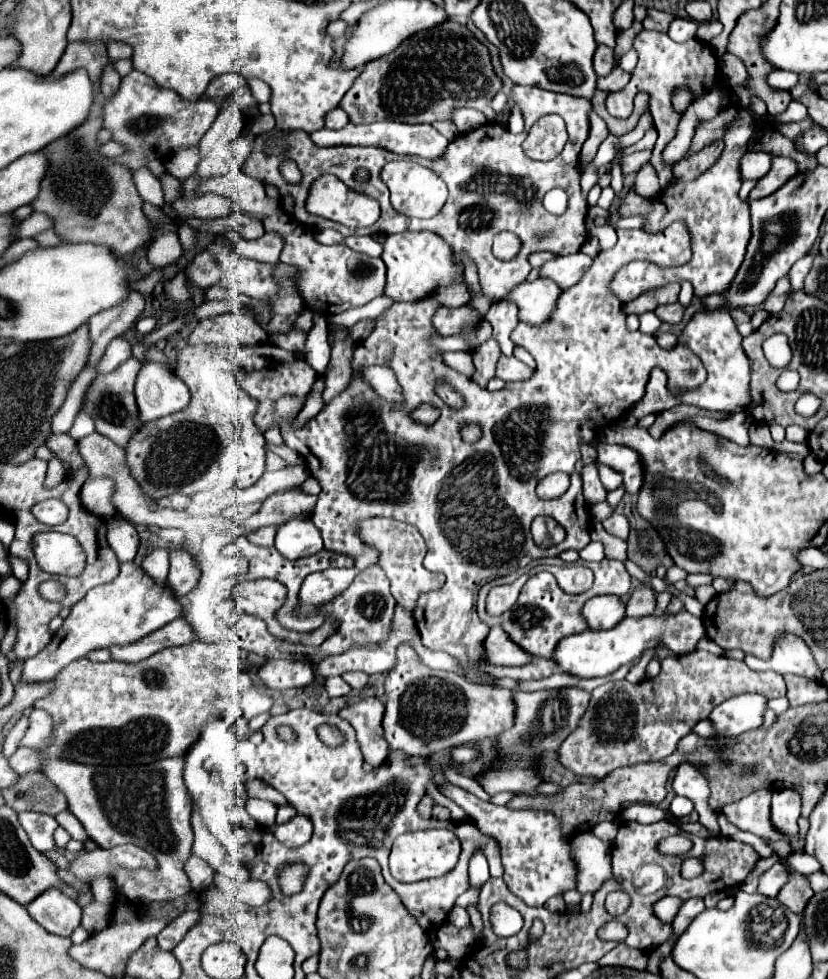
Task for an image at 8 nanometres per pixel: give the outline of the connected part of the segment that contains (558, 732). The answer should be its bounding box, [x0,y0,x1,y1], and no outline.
[479,687,591,795]

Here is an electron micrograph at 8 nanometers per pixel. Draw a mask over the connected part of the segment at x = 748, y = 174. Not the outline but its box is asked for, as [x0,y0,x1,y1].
[741,152,771,181]

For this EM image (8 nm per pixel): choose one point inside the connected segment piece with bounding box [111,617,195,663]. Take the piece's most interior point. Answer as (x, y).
(178, 632)

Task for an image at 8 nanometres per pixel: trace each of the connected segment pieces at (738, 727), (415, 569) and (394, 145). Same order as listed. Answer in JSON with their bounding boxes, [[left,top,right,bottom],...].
[[711,693,767,739],[359,519,446,611],[309,121,447,159]]

